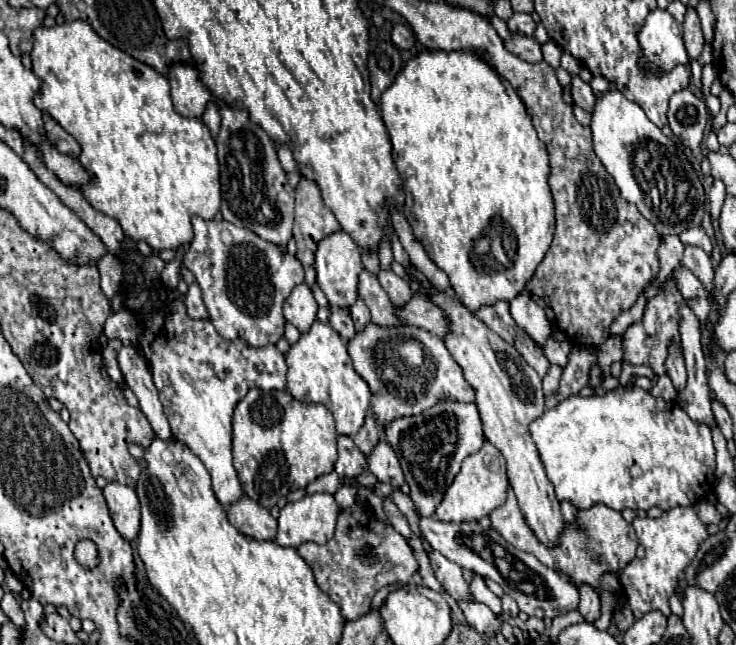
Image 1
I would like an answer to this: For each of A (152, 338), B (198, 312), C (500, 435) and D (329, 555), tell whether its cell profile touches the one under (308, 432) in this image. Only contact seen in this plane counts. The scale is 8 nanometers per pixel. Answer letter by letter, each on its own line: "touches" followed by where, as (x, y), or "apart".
A: touches (232, 430)
B: apart
C: apart
D: apart

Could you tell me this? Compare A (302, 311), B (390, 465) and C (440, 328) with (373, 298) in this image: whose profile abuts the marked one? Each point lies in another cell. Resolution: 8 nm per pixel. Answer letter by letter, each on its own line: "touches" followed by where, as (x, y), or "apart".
A: apart
B: apart
C: touches (399, 316)

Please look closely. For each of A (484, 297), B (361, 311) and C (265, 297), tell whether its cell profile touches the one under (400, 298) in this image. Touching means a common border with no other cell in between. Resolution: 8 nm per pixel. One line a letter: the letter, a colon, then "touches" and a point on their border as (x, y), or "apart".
A: apart
B: apart
C: apart

